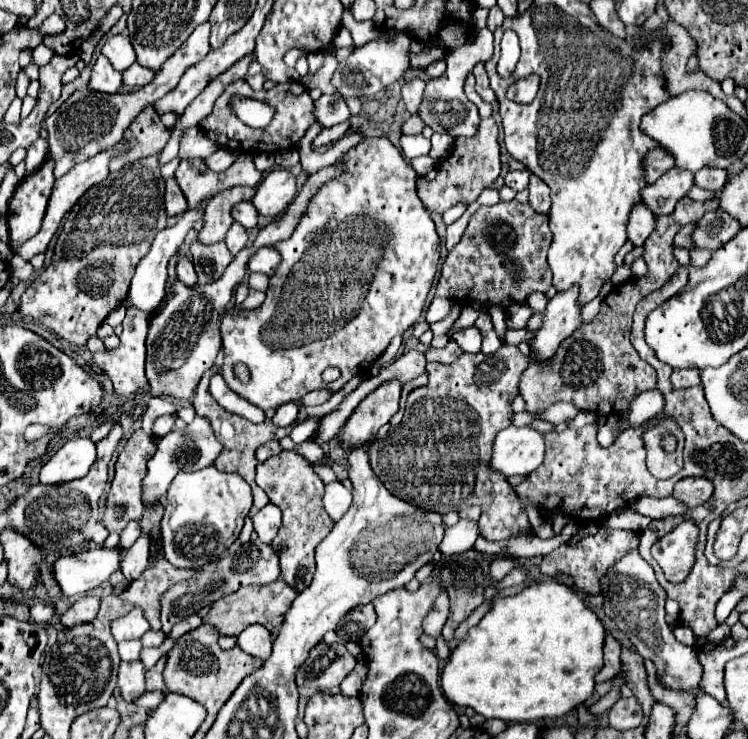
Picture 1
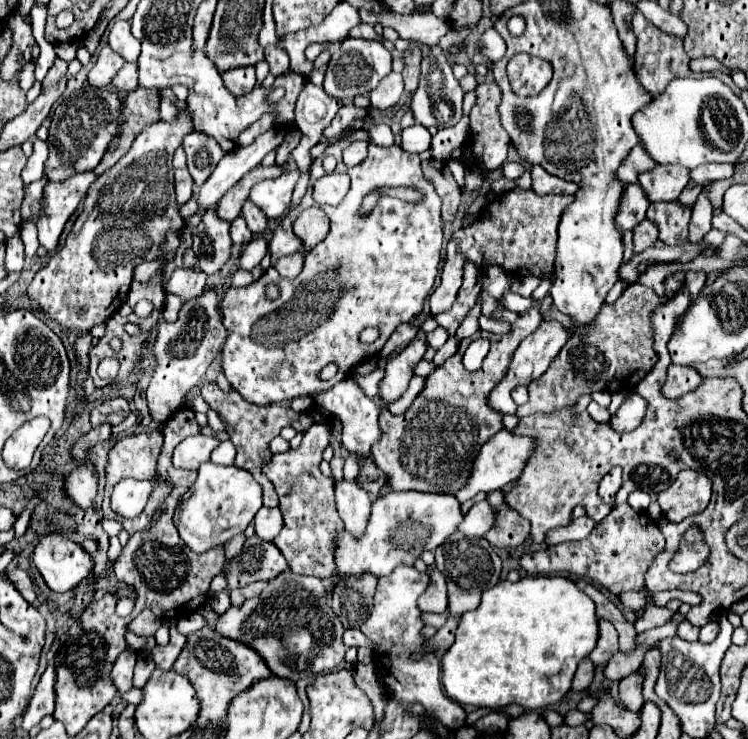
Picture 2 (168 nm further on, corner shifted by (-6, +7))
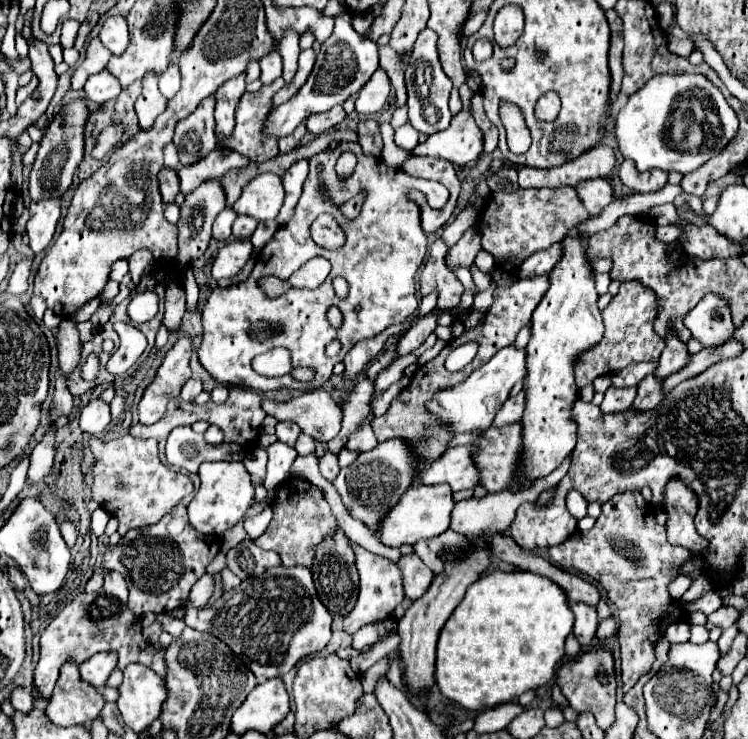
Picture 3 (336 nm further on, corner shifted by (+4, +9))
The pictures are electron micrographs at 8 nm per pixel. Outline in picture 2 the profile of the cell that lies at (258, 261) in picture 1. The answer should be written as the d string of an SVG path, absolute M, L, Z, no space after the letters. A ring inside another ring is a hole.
M254 237L240 255L240 269L252 271L256 265L260 265L260 261L266 253L266 247L268 247L268 241L264 237Z

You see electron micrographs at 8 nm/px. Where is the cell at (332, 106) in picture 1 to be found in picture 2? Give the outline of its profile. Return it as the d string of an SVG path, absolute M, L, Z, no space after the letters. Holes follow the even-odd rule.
M306 79L294 109L294 115L296 115L294 123L302 133L302 141L292 151L292 159L296 161L300 173L310 171L310 165L312 165L310 149L320 141L322 129L336 117L340 107L342 107L342 101L328 97L322 87Z

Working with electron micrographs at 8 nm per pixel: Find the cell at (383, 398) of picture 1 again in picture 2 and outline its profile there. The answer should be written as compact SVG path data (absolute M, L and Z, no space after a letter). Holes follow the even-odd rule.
M414 339L400 355L396 355L386 365L386 377L380 383L380 395L382 403L388 405L390 401L396 401L408 387L408 381L414 375L416 363L424 357L428 349L428 343L422 339Z

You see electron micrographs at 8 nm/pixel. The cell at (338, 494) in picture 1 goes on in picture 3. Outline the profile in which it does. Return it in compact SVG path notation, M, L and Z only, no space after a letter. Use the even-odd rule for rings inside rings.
M350 541L350 547L356 555L356 569L360 573L360 595L354 611L344 619L344 631L346 633L356 633L360 627L376 621L386 621L386 619L396 619L394 611L396 607L404 601L404 587L402 587L402 573L396 563L392 563L386 557L374 555L366 549L362 549L358 543Z

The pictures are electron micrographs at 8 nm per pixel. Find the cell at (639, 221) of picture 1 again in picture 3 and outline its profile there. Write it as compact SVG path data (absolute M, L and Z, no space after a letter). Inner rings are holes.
M606 179L596 181L584 181L576 187L578 197L584 201L584 207L588 209L590 217L596 217L614 201L614 185Z

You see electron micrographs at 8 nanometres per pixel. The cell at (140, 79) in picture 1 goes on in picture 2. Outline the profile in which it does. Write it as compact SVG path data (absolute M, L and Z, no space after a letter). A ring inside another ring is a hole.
M124 63L124 67L114 75L110 83L114 93L124 93L124 91L134 91L138 87L138 67L136 63Z

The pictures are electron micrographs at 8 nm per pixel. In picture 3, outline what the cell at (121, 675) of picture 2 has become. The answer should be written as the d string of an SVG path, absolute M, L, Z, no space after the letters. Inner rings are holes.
M96 653L82 663L80 675L84 677L84 681L94 685L96 689L102 689L108 681L110 673L114 671L116 663L118 663L116 653Z

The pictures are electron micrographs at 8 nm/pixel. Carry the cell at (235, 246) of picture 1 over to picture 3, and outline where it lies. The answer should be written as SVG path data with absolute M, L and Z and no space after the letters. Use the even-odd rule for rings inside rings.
M224 209L216 221L214 221L214 237L218 241L228 241L232 239L232 223L236 219L236 213L232 209Z

